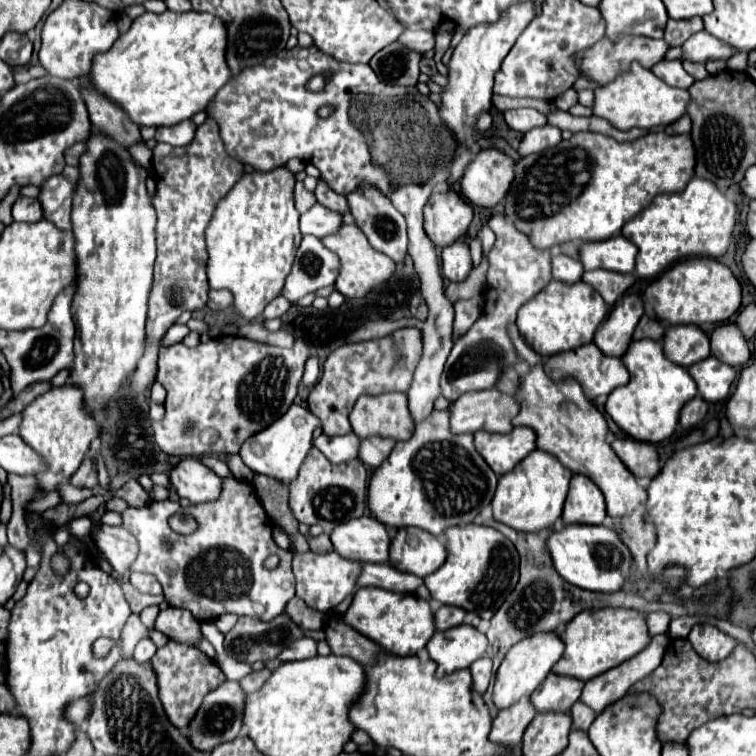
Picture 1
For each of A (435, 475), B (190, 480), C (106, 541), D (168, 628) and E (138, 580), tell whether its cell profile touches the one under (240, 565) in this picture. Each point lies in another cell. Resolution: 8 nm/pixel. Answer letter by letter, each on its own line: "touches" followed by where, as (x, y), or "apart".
A: apart
B: touches (212, 500)
C: touches (136, 543)
D: touches (187, 610)
E: touches (152, 575)

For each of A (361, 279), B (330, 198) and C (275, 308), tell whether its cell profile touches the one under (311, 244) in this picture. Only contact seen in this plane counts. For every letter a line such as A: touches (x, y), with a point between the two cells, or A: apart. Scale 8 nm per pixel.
A: touches (337, 258)
B: apart
C: touches (287, 299)

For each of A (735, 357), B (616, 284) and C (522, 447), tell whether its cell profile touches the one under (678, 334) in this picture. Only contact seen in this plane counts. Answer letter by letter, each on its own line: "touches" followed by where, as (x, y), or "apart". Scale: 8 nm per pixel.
A: touches (709, 344)
B: apart
C: apart

